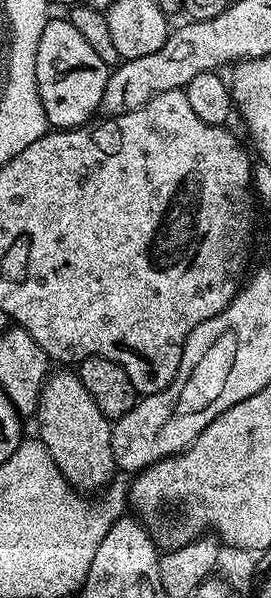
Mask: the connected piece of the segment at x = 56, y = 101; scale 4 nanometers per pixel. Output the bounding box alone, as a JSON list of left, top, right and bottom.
[35,17,110,130]

